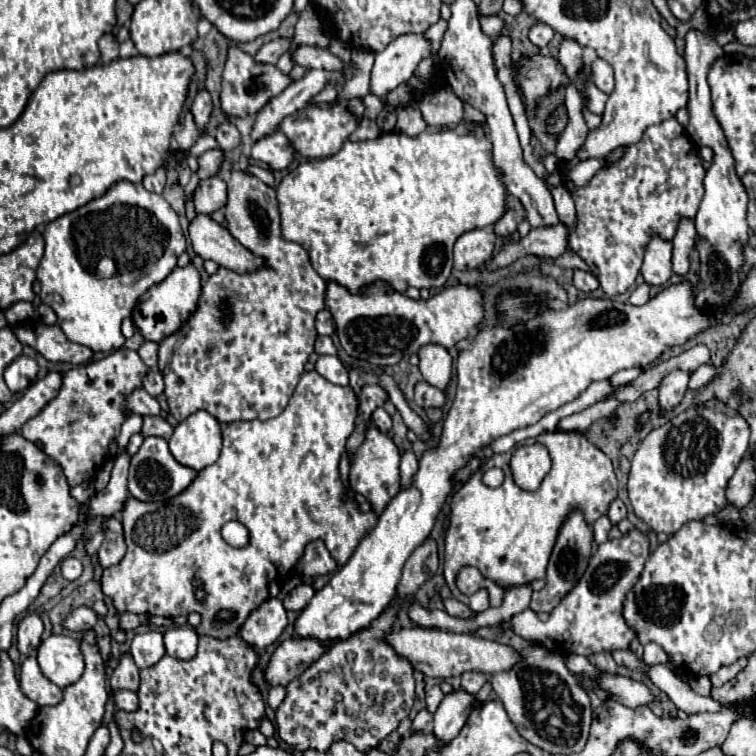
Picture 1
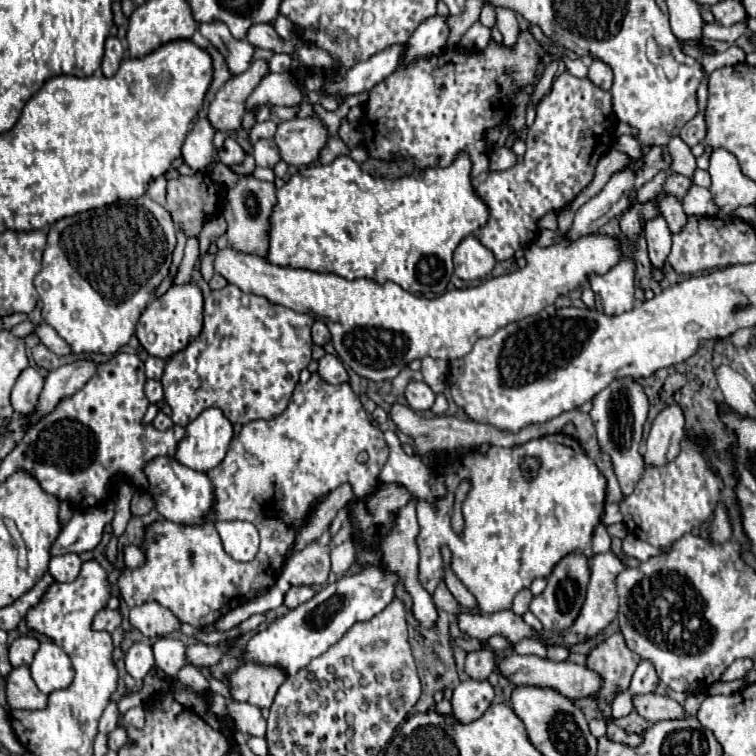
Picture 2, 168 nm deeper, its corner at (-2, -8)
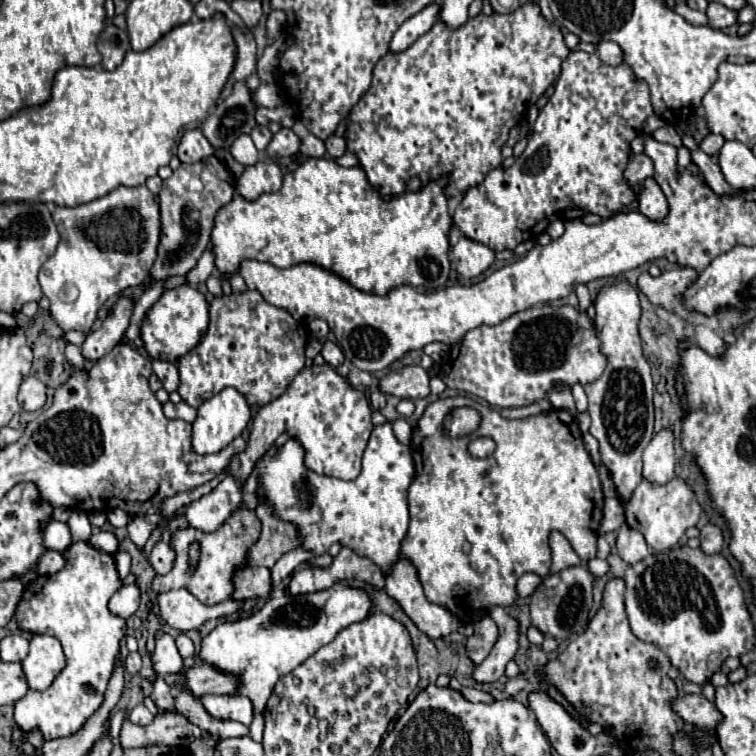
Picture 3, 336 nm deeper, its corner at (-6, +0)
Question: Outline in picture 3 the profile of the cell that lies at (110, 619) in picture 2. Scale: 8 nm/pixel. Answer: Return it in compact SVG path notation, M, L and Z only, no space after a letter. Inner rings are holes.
M136 584L122 586L110 600L110 610L112 614L120 618L130 618L140 604L140 588Z

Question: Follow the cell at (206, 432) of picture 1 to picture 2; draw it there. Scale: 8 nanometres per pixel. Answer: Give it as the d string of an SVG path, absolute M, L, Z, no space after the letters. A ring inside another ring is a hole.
M208 408L186 426L186 434L176 450L176 460L206 474L222 462L232 436L232 424L224 414L218 408Z

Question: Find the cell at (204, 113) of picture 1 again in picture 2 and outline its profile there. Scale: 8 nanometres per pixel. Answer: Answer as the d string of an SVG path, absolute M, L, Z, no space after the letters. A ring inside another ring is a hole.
M208 118L194 122L194 128L188 132L182 146L182 158L190 168L204 172L212 164L214 134L216 130Z

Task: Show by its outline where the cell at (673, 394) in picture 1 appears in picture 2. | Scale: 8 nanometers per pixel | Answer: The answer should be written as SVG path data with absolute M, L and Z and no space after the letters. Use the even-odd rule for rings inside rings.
M670 404L658 412L646 438L646 464L666 464L678 454L684 436L684 412L680 404Z

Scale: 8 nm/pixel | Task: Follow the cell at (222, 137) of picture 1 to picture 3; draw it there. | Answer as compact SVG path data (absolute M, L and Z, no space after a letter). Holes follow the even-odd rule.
M242 134L242 136L232 144L230 154L234 156L236 162L240 162L240 164L244 164L244 166L256 164L258 158L260 158L260 154L258 154L258 150L256 150L256 146L254 146L254 142L252 142L252 138L250 138L248 134Z

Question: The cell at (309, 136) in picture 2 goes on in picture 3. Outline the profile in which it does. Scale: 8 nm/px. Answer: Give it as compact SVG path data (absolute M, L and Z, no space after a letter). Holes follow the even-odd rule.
M282 128L278 134L274 134L274 138L270 140L268 148L264 150L264 158L288 158L292 154L296 154L300 150L300 138L290 130L290 128Z

